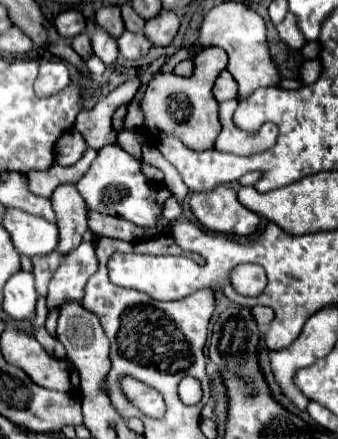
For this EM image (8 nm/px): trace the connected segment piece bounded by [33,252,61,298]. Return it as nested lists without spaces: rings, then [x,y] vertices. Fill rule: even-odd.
[[[51,252],[41,258],[33,258],[33,274],[35,274],[35,288],[39,296],[47,296],[47,284],[51,282],[51,276],[61,264],[61,256],[57,252]]]

